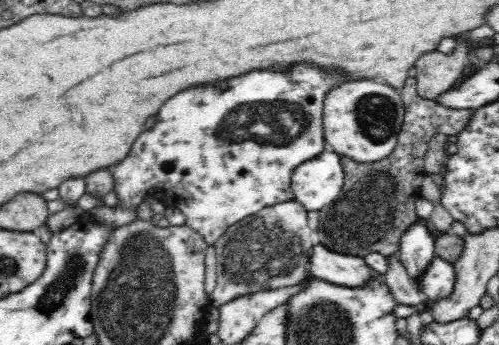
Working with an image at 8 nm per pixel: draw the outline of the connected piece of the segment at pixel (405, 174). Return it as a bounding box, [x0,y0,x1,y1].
[319,76,477,258]

